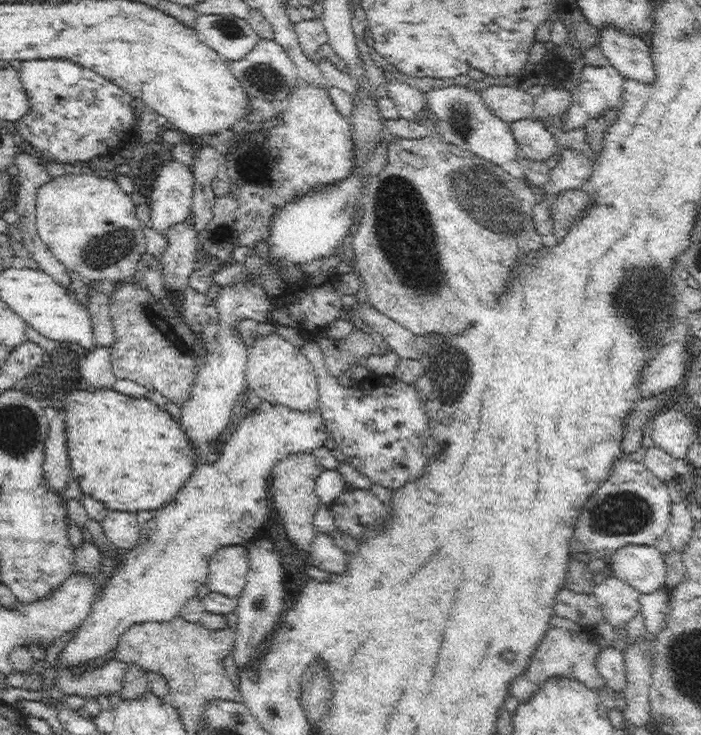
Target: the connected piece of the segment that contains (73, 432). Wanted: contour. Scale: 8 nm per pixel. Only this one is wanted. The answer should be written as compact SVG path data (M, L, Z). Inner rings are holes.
M113 389L78 390L62 400L62 408L70 430L66 442L70 474L76 482L80 482L80 492L84 497L94 498L110 512L160 508L172 501L180 486L190 478L194 470L194 454L188 450L184 434L180 434L179 423L170 418L168 411L160 409L149 399L130 398Z

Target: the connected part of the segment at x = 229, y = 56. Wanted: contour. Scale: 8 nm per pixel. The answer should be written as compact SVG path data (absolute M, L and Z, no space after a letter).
M203 14L198 17L195 28L200 42L212 47L220 57L230 64L246 60L246 56L250 56L250 52L254 50L260 39L246 19L240 19L234 15Z

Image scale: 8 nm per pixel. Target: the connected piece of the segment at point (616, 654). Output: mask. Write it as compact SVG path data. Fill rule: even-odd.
M607 647L600 653L597 666L600 674L606 681L605 686L614 692L624 695L628 684L627 668L625 658L620 648Z

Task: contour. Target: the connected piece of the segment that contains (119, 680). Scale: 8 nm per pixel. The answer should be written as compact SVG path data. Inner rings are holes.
M115 658L79 675L72 675L69 669L62 669L56 685L66 696L118 696L126 680L127 667Z

